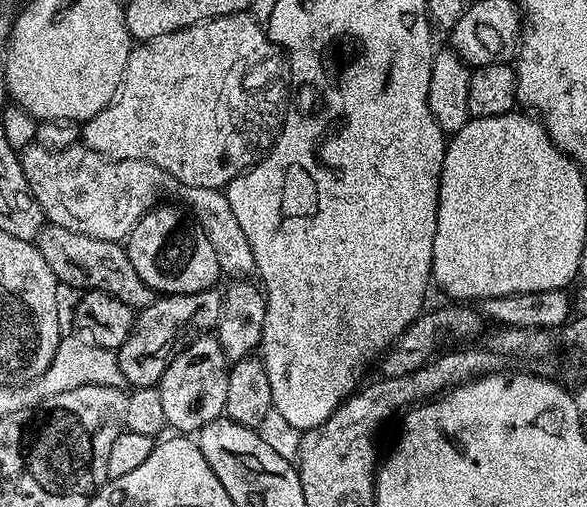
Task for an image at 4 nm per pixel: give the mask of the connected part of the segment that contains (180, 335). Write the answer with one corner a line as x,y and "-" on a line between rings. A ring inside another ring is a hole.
216,288
158,296
136,314
132,331
121,348
116,350
119,371
123,371
126,382
133,387
157,385
163,371
179,351
183,351
195,338
216,330
220,314
221,293

